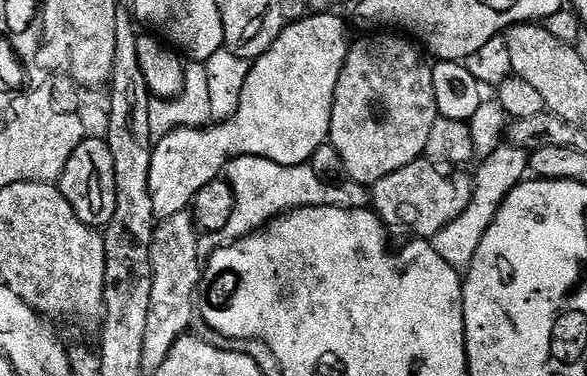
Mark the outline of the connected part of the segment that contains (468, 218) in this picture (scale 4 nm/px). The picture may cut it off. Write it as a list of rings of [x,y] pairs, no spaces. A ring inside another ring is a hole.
[[[503,144],[495,152],[491,152],[491,156],[483,159],[480,165],[477,174],[475,173],[473,195],[471,204],[467,206],[467,212],[463,212],[463,216],[447,224],[431,240],[433,247],[442,254],[443,260],[447,260],[447,264],[458,270],[468,269],[471,260],[475,260],[475,252],[479,252],[479,244],[483,244],[483,236],[487,236],[487,228],[491,228],[499,208],[511,191],[519,183],[526,181],[529,174],[529,154],[518,146]]]

